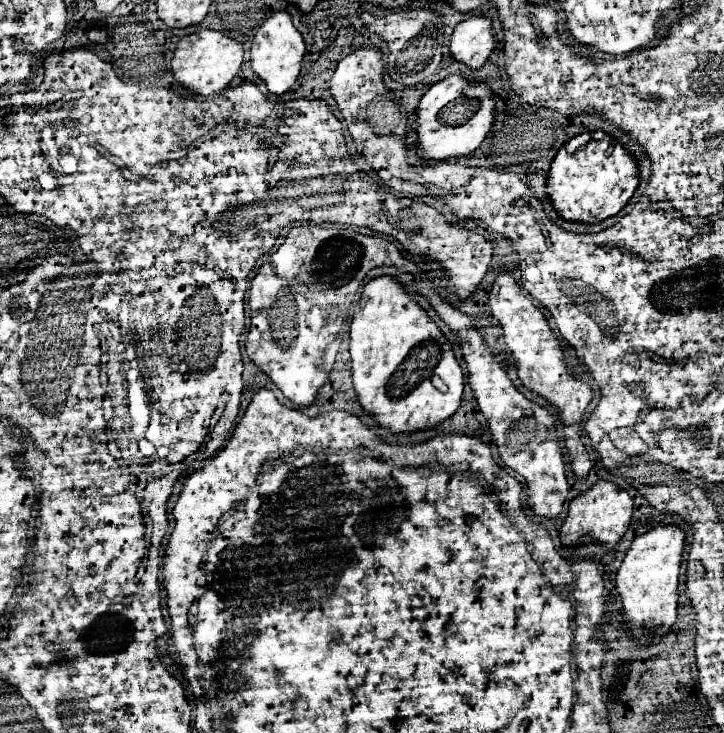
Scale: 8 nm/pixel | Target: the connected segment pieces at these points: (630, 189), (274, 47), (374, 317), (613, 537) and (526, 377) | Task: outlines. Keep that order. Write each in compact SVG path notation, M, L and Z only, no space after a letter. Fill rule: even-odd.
M585 131L559 149L549 169L547 195L563 219L597 223L617 215L633 197L639 181L639 163L623 145L615 145L615 139L603 131Z
M287 11L273 13L255 33L251 45L251 67L253 71L267 83L267 89L275 95L281 95L291 89L295 79L299 77L301 63L305 57L305 41L303 35L295 29L293 19Z
M381 275L371 279L361 293L357 311L349 329L349 353L353 369L353 387L365 411L377 417L379 425L391 427L393 433L429 429L453 415L461 403L463 395L463 371L455 359L449 339L437 327L437 323L427 315L427 311L409 295L407 287L391 275ZM431 375L441 375L447 383L447 393L441 393L433 387Z
M599 479L587 491L583 491L575 499L571 499L567 519L563 521L563 527L561 527L561 533L559 533L561 543L563 545L577 545L581 535L591 535L593 539L605 543L607 549L613 551L617 541L625 535L625 531L629 527L631 515L633 515L633 499L631 499L631 495L625 489L617 487L615 483Z
M501 271L497 275L497 279L491 287L491 293L489 293L489 307L491 307L493 317L503 327L505 343L515 357L519 379L523 381L523 385L529 387L531 391L543 395L555 407L559 407L561 423L565 425L565 445L571 453L573 473L577 477L585 477L591 469L591 459L589 459L585 445L581 443L579 427L581 427L585 409L589 407L589 403L593 399L591 385L571 373L571 369L567 367L567 361L565 361L565 351L563 351L561 343L557 341L555 333L551 331L545 315L541 313L541 309L537 305L533 305L527 291L515 281L511 271Z

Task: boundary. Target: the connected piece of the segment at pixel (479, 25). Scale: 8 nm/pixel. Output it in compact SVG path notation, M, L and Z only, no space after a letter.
M471 15L469 19L461 21L451 35L451 57L467 63L471 69L479 69L493 49L495 35L489 15Z

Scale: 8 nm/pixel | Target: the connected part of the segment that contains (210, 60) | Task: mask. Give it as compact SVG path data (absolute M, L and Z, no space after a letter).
M199 29L191 35L185 35L175 49L171 69L175 79L199 95L217 95L229 87L231 79L237 75L243 63L243 47L239 41L215 31L215 29Z

